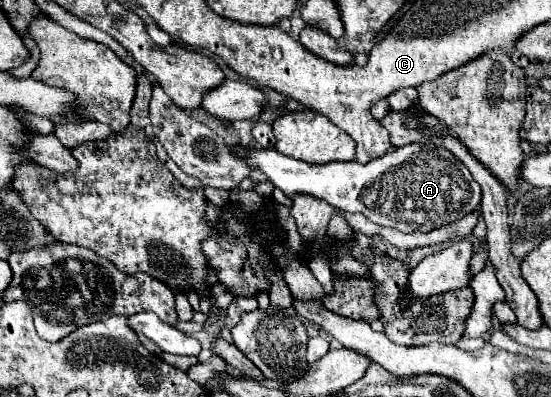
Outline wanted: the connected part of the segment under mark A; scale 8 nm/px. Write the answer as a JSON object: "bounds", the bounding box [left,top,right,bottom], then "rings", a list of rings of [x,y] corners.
{"bounds":[231,141,481,233],"rings":[[[431,141],[393,147],[383,157],[365,165],[357,161],[311,165],[281,155],[275,149],[249,149],[243,145],[235,145],[231,149],[241,157],[241,161],[245,161],[245,165],[249,165],[251,173],[265,173],[265,177],[287,197],[293,193],[313,195],[329,201],[329,205],[341,211],[363,213],[379,227],[391,227],[401,233],[439,229],[477,211],[481,205],[481,187],[467,167],[445,147],[433,145]]]}

